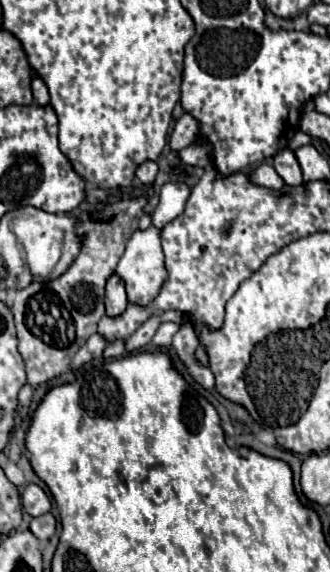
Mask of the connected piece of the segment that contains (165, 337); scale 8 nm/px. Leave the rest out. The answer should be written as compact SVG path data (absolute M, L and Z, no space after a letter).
M173 322L161 324L155 338L153 338L153 344L155 346L171 346L171 338L177 332L177 328L179 328L179 324L173 324Z

